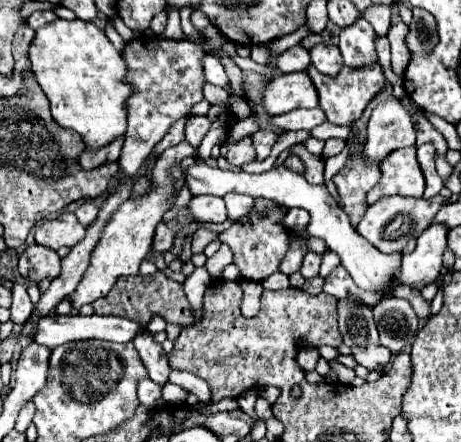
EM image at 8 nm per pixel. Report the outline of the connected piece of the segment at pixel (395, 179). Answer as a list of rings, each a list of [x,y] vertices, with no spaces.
[[[403,147],[391,151],[381,163],[381,179],[377,187],[367,193],[367,203],[373,205],[381,197],[389,195],[409,195],[421,197],[425,191],[425,179],[419,171],[419,161],[415,157],[415,147]]]

